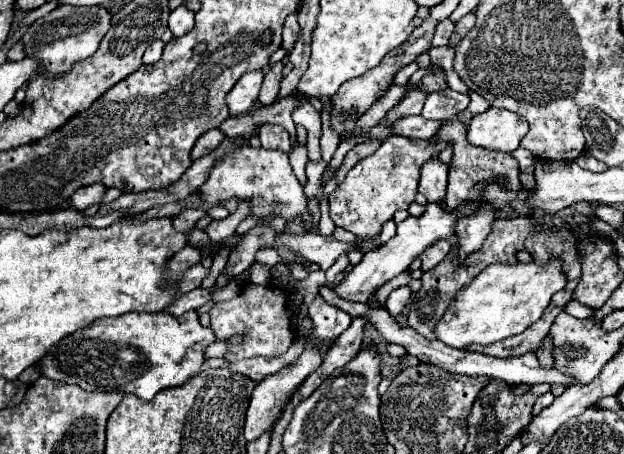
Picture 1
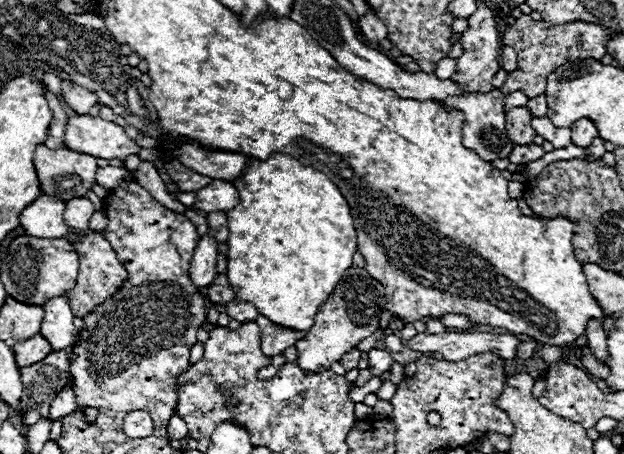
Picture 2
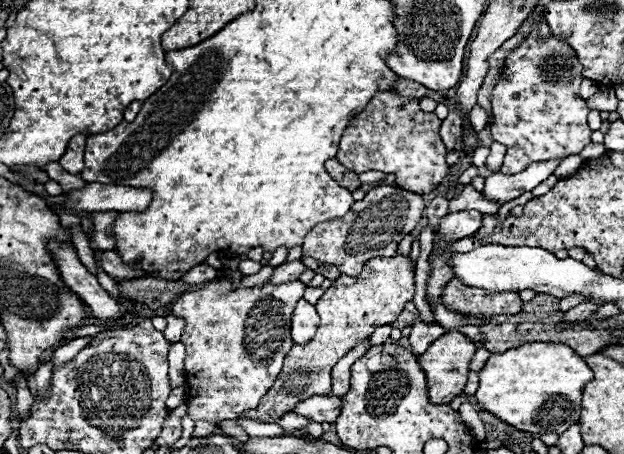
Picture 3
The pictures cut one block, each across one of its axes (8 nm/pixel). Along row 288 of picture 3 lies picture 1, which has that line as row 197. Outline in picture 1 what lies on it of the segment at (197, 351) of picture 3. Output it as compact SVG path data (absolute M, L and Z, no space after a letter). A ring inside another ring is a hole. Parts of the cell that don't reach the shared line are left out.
M252 146L236 148L232 156L224 156L224 160L220 160L216 168L212 168L208 180L196 190L196 194L210 204L218 204L230 198L250 200L252 216L256 216L254 214L254 208L256 208L256 210L270 210L274 216L282 216L286 222L300 218L304 224L304 230L310 230L314 224L312 214L308 210L308 200L288 162L288 154L280 150L266 150L266 148L252 148ZM286 206L290 206L288 210L290 214L296 212L294 218L286 218Z

